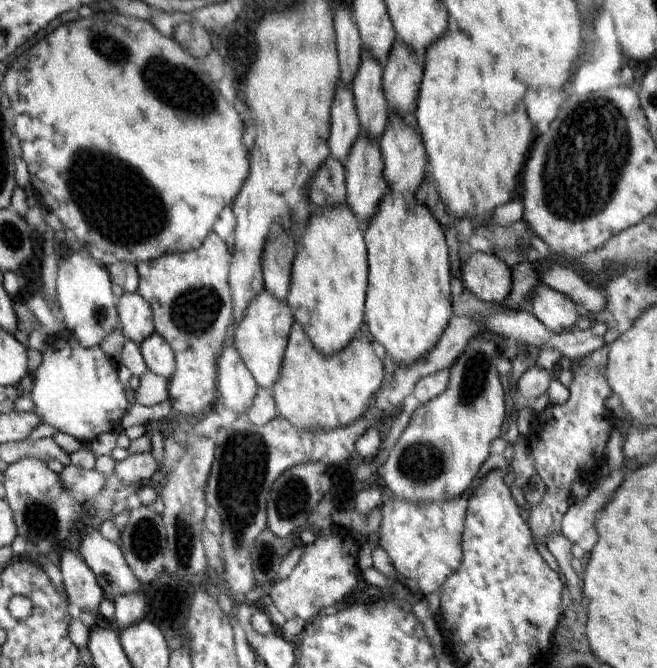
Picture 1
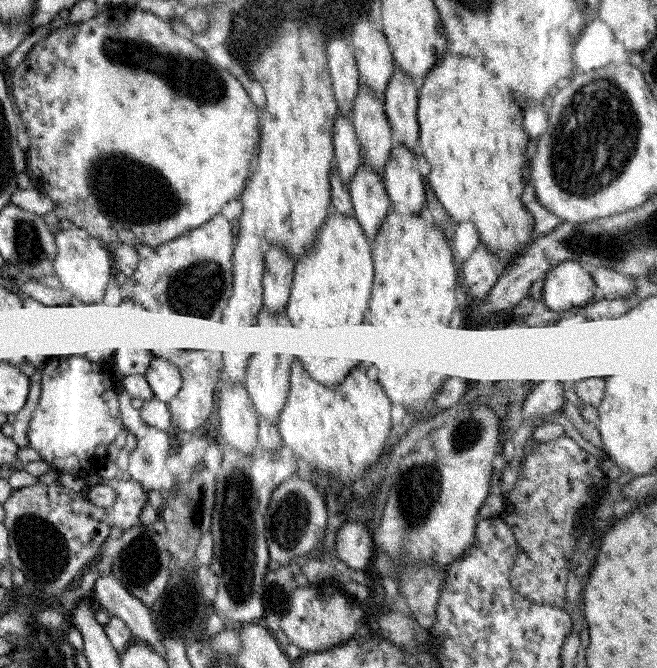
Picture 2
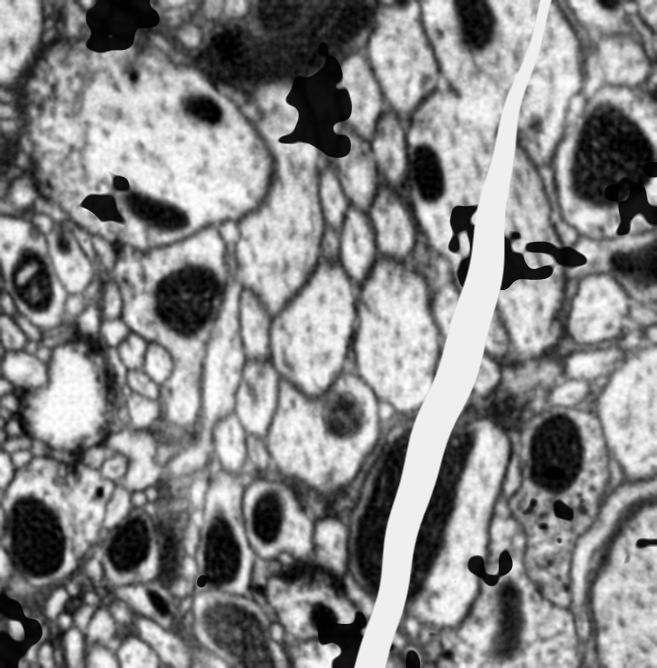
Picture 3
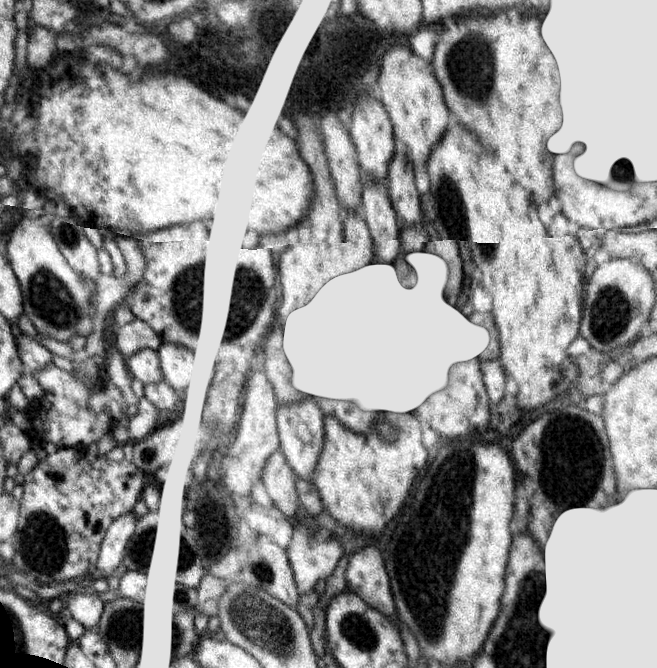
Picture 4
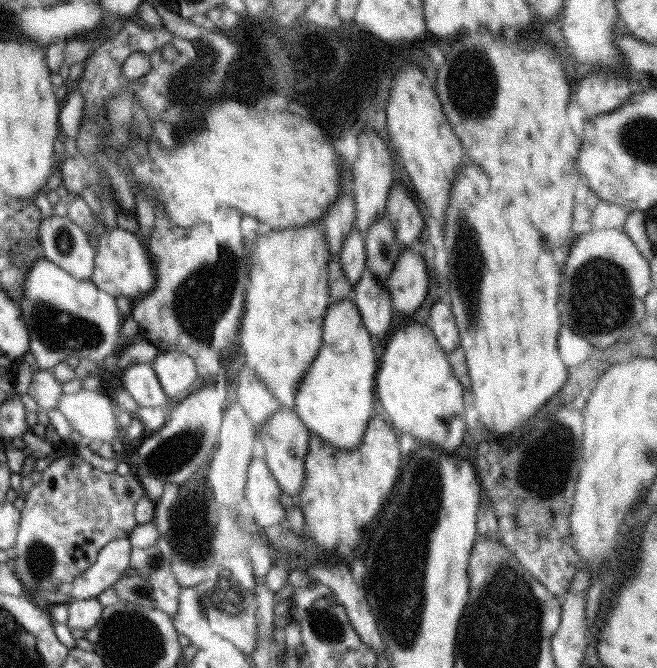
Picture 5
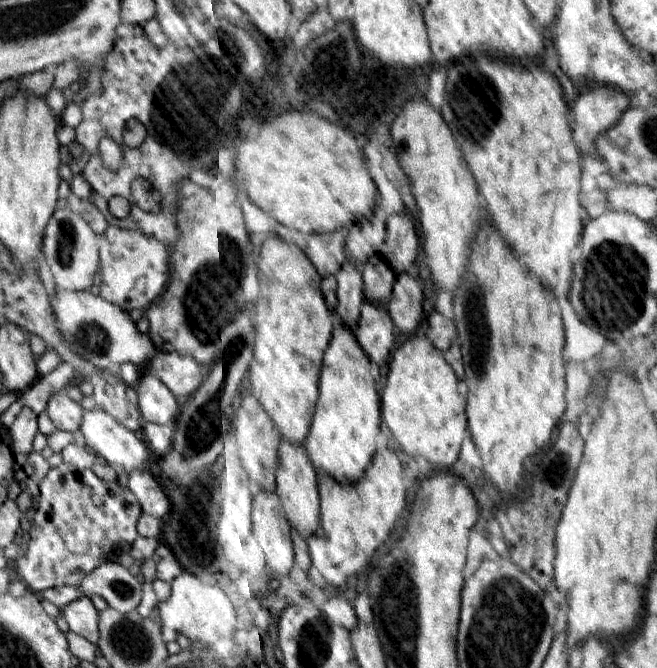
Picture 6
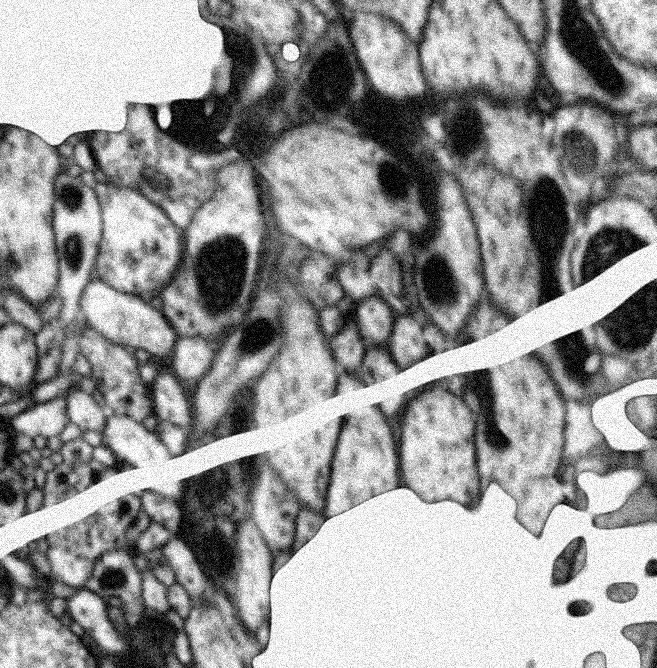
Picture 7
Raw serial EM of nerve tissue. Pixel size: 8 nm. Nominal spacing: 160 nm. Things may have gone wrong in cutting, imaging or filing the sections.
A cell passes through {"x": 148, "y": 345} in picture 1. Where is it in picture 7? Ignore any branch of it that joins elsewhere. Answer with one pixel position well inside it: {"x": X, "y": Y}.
{"x": 192, "y": 357}

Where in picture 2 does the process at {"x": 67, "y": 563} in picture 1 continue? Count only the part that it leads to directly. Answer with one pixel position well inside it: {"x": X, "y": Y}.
{"x": 103, "y": 659}

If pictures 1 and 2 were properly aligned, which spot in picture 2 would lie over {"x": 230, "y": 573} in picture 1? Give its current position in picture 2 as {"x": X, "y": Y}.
{"x": 230, "y": 593}

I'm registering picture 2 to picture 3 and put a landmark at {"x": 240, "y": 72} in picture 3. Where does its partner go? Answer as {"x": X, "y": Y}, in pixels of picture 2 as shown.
{"x": 256, "y": 58}

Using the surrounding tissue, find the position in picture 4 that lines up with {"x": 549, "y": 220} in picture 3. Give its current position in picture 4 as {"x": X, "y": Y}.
{"x": 535, "y": 219}

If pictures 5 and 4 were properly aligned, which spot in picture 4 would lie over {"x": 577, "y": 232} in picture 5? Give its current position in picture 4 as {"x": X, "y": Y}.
{"x": 600, "y": 245}

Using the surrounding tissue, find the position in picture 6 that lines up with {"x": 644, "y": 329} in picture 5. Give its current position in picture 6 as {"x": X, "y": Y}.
{"x": 644, "y": 325}

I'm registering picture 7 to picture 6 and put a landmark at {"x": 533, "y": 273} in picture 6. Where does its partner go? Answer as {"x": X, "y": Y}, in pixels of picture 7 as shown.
{"x": 521, "y": 270}

